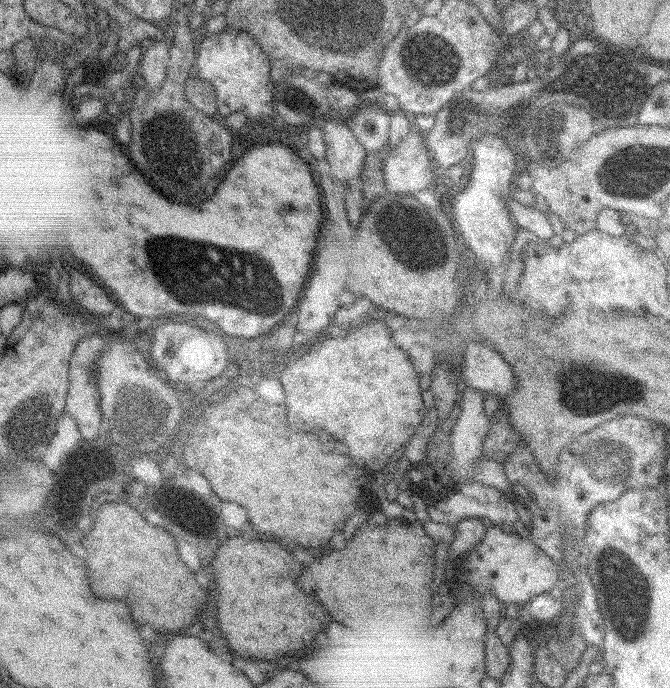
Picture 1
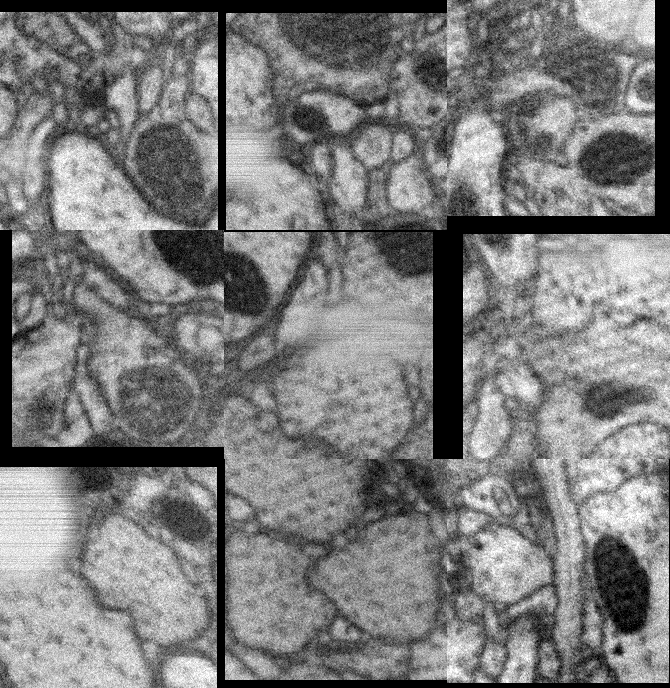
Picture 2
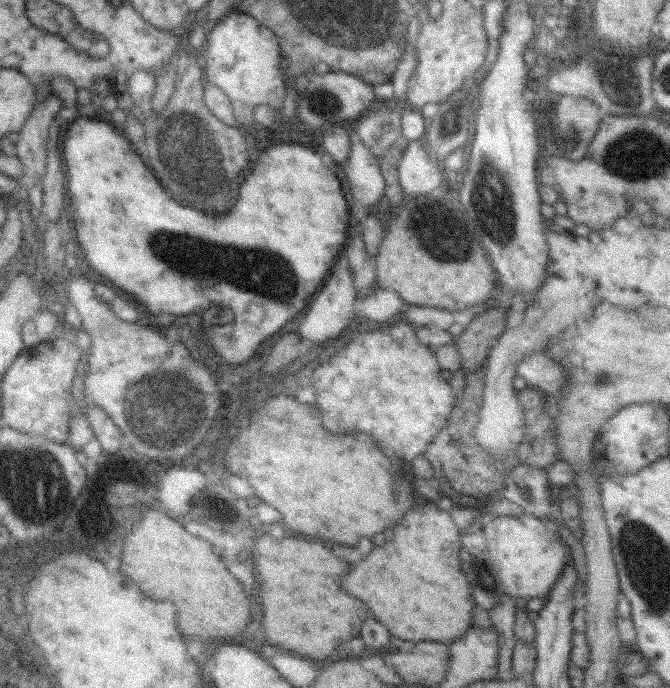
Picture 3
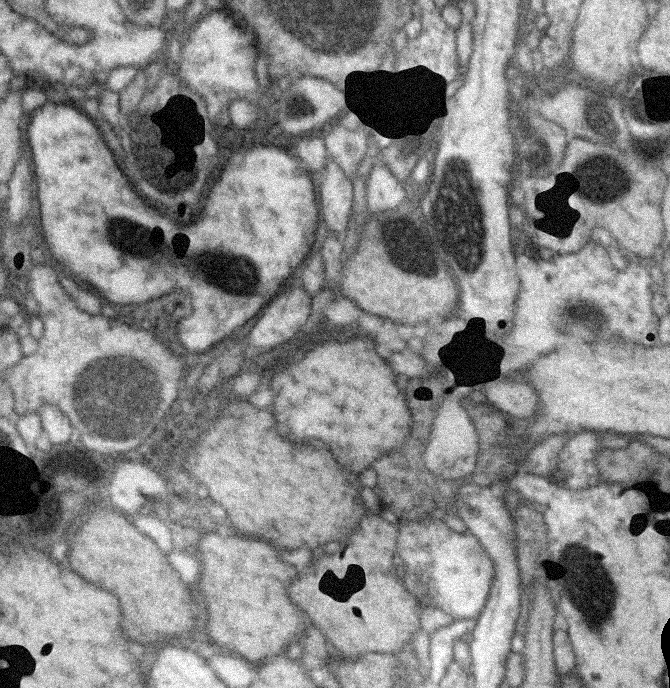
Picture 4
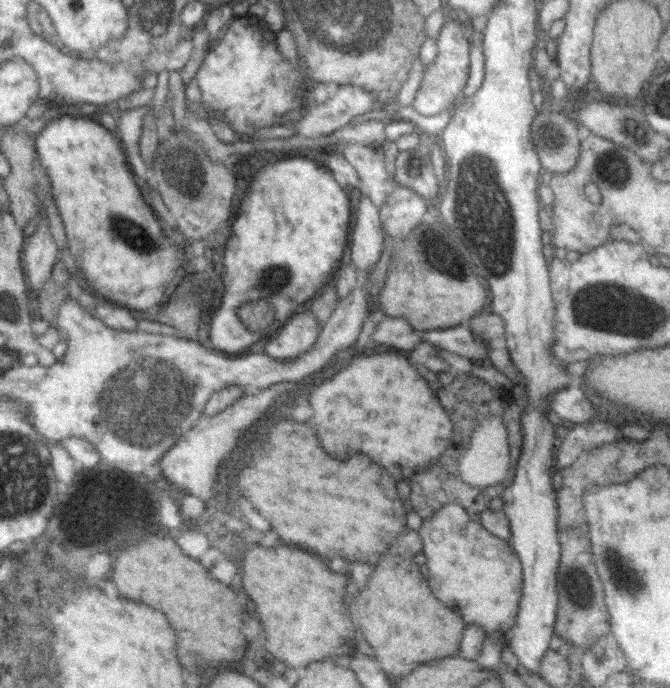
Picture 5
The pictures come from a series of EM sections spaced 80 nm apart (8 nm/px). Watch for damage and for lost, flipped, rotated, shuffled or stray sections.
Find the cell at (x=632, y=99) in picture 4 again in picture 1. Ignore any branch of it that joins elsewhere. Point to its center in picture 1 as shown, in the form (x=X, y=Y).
(x=668, y=101)

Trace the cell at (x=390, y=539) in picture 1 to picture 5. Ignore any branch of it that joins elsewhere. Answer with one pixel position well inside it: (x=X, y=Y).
(x=404, y=623)

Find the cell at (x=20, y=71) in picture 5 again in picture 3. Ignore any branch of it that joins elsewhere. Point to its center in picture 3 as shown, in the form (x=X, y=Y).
(x=2, y=104)

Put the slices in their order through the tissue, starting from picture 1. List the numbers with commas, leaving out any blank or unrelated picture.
1, 2, 3, 4, 5

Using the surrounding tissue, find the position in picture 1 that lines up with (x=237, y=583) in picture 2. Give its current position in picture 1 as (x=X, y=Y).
(x=235, y=591)

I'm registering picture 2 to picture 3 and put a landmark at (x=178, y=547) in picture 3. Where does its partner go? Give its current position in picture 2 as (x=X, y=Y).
(x=146, y=557)

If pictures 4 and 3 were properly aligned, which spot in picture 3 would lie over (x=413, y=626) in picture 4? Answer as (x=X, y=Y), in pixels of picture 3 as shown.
(x=477, y=614)

